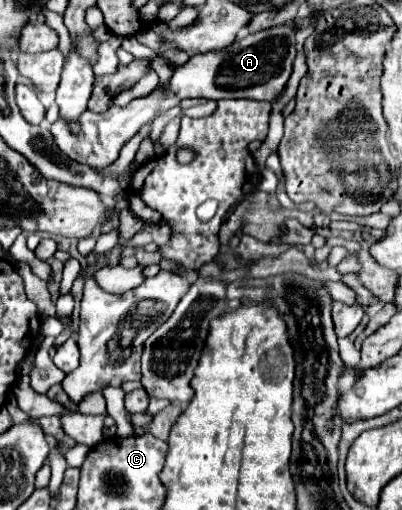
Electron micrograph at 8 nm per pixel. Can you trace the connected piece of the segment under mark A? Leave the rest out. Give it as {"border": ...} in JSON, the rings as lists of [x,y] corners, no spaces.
{"border":[[[289,20],[283,26],[269,28],[263,32],[247,34],[237,38],[229,48],[217,52],[203,52],[189,58],[187,64],[175,70],[173,78],[167,84],[159,84],[149,96],[133,100],[129,106],[119,108],[111,106],[103,114],[85,112],[81,116],[81,132],[71,134],[65,120],[57,120],[51,126],[51,134],[55,144],[65,152],[71,160],[81,160],[83,164],[93,164],[93,168],[105,168],[113,160],[117,160],[119,150],[125,142],[129,142],[145,124],[151,124],[157,116],[179,106],[185,98],[205,98],[205,100],[221,100],[221,98],[249,98],[249,100],[265,100],[277,102],[283,96],[285,84],[291,76],[293,60],[295,60],[295,22]]]}

